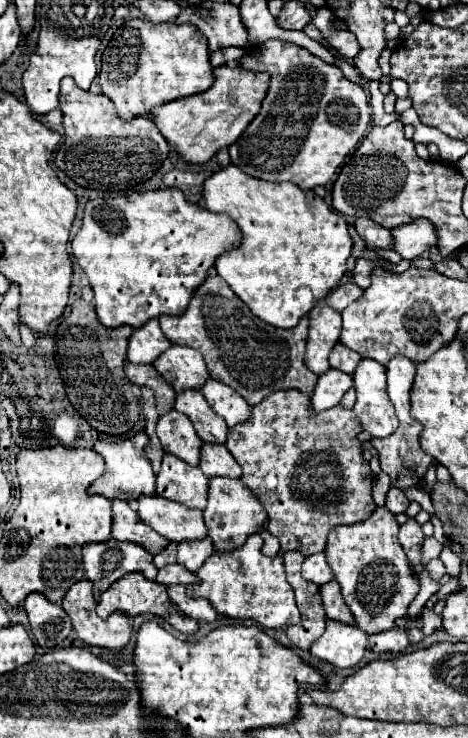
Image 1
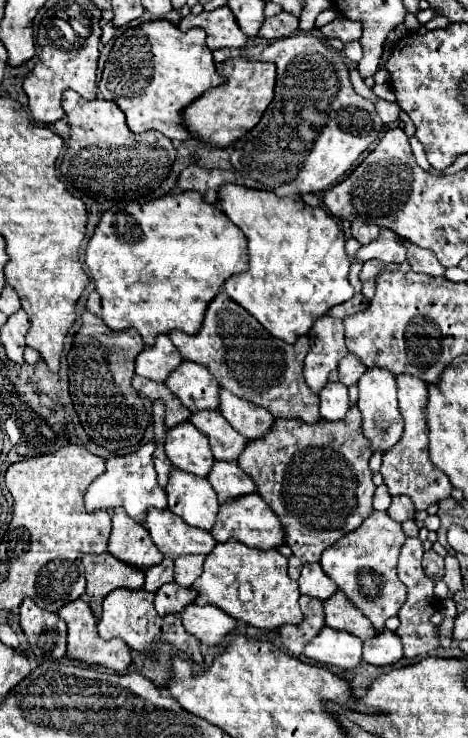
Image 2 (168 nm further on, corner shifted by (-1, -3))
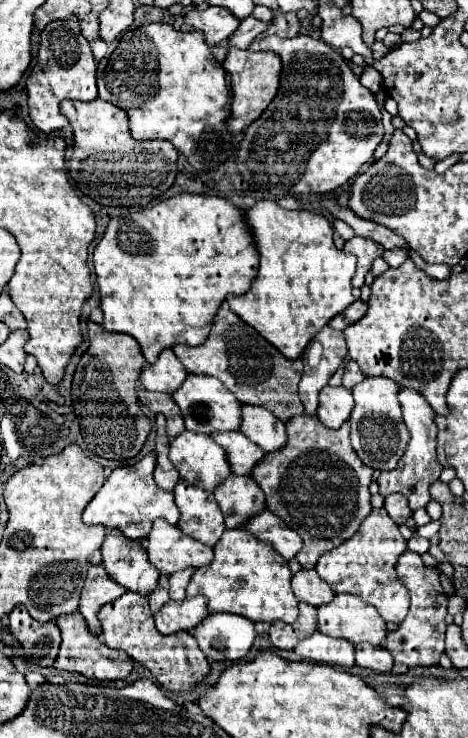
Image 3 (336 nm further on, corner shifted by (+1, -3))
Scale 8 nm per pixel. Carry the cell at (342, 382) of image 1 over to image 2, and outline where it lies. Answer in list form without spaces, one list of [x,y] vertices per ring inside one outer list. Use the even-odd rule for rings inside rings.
[[[327,383],[321,391],[321,417],[327,421],[339,421],[351,407],[347,387],[343,383]]]

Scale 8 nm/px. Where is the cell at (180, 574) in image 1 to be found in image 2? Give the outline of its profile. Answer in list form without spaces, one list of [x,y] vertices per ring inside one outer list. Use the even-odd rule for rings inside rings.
[[[167,583],[155,593],[155,609],[159,617],[165,617],[169,613],[181,613],[183,607],[195,601],[195,597],[197,593],[193,589],[183,589],[175,583]]]

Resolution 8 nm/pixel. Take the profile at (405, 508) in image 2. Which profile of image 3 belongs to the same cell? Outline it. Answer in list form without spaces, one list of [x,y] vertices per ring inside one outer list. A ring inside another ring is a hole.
[[[389,495],[389,497],[385,497],[385,509],[387,509],[389,517],[391,517],[397,525],[403,525],[403,523],[411,517],[409,501],[407,501],[405,495]]]

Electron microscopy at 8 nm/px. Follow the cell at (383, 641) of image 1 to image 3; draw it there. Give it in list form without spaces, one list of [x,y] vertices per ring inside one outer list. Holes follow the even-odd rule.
[[[357,645],[355,651],[355,663],[371,669],[371,671],[389,671],[393,667],[393,657],[387,649],[383,647],[373,647],[373,645]]]

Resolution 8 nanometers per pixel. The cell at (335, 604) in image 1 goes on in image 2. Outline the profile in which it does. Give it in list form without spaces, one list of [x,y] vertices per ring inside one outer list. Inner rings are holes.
[[[337,591],[333,597],[329,597],[325,603],[325,625],[331,629],[347,631],[355,637],[361,637],[361,641],[375,637],[375,627],[371,621],[351,605],[347,595],[343,591]]]

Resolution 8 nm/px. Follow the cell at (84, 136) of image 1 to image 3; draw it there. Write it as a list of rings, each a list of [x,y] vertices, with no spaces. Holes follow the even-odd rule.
[[[65,99],[61,113],[73,127],[73,157],[69,173],[75,187],[97,201],[113,207],[147,207],[159,199],[175,181],[177,149],[165,139],[135,141],[129,133],[127,113],[101,99],[83,103]]]

